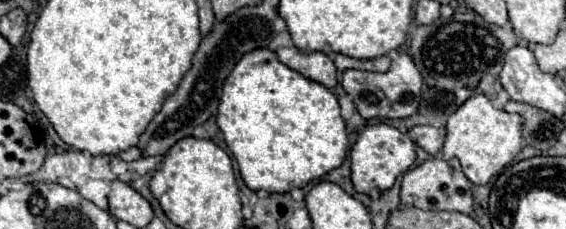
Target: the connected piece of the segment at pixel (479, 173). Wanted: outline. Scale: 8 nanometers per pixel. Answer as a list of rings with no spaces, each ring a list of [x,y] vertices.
[[[476,94],[464,102],[450,118],[446,126],[446,142],[442,158],[458,158],[466,178],[474,184],[488,184],[492,176],[498,176],[506,164],[510,164],[522,150],[522,124],[518,114],[498,110],[484,94]]]

